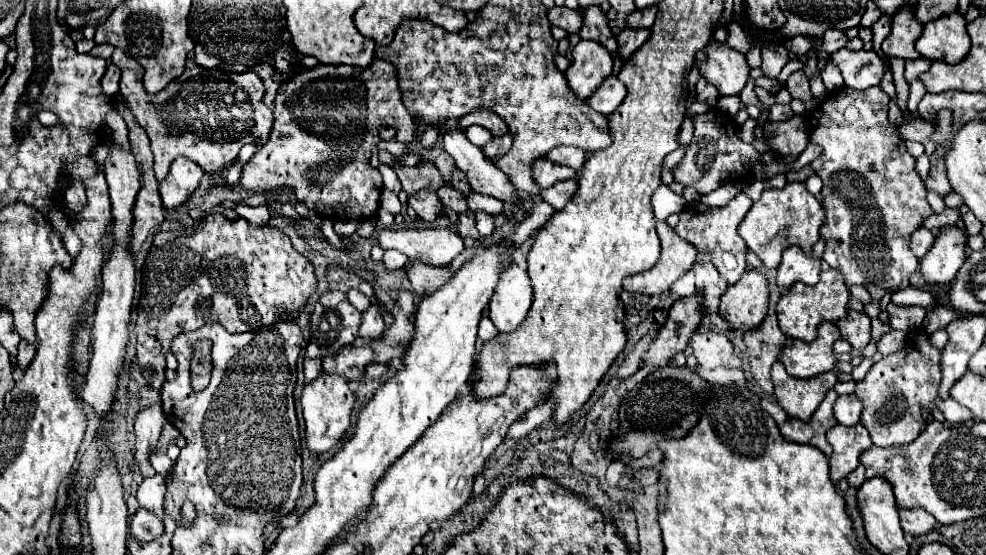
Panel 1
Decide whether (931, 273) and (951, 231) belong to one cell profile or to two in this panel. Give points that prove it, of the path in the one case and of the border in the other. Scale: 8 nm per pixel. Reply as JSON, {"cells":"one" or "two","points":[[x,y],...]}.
{"cells":"one","points":[[937,252]]}

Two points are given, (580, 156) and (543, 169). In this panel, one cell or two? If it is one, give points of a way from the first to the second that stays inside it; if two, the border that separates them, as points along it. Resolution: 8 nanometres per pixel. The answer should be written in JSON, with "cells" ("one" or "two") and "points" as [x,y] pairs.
{"cells":"two","points":[[545,156],[547,159],[549,159],[549,161],[552,161],[557,165],[566,165],[567,167],[572,167],[574,170],[579,171]]}

